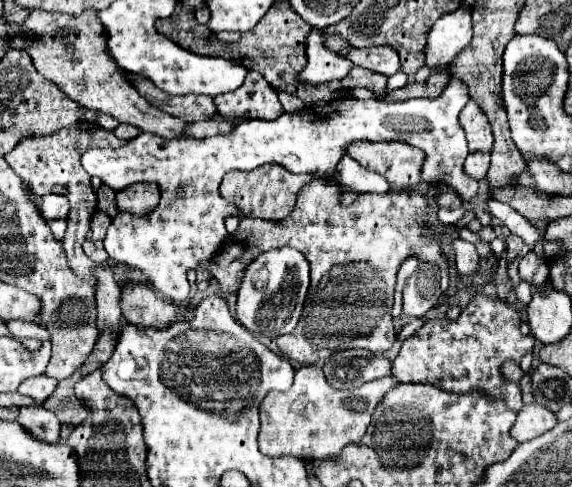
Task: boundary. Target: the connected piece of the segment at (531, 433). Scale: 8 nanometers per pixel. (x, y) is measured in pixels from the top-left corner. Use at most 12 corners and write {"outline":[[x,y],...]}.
{"outline":[[524,405],[510,437],[518,443],[530,441],[556,425],[556,415]]}

